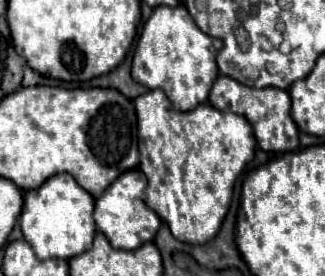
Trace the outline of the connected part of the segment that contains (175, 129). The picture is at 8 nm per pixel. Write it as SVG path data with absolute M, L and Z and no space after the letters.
M148 90L146 94L140 94L134 100L134 106L138 118L140 170L148 178L144 204L168 224L176 240L186 244L210 242L220 230L222 220L228 212L236 178L254 158L256 138L252 138L252 126L248 126L248 120L244 116L216 110L210 104L200 104L190 112L178 112L172 108L162 90Z

